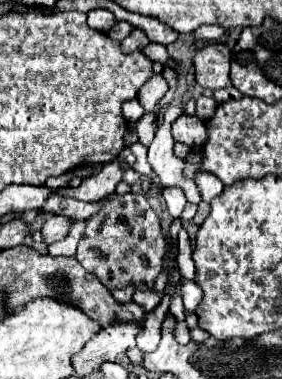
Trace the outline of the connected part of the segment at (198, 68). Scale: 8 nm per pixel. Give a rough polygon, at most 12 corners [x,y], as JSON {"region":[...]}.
{"region":[[206,44],[196,52],[194,74],[202,88],[232,86],[230,48]]}

